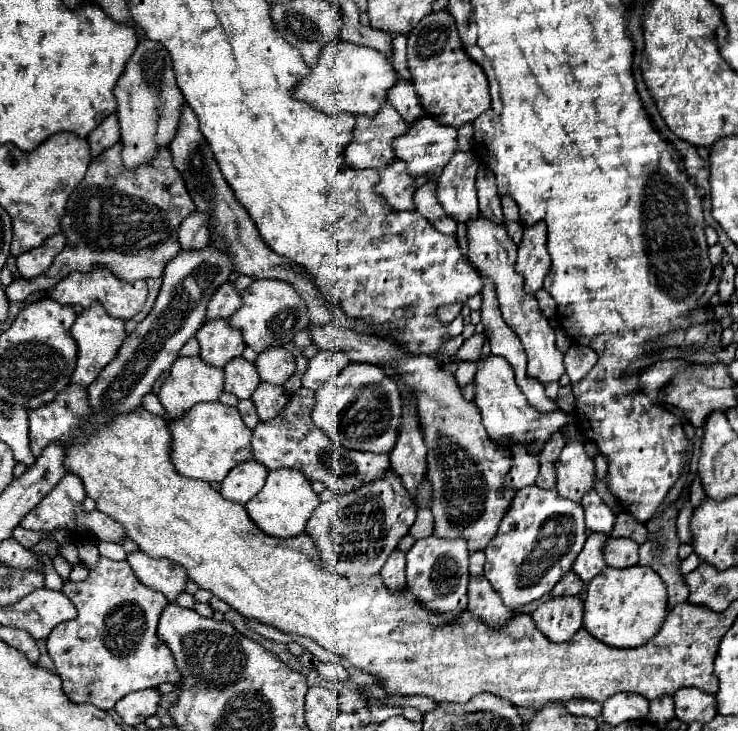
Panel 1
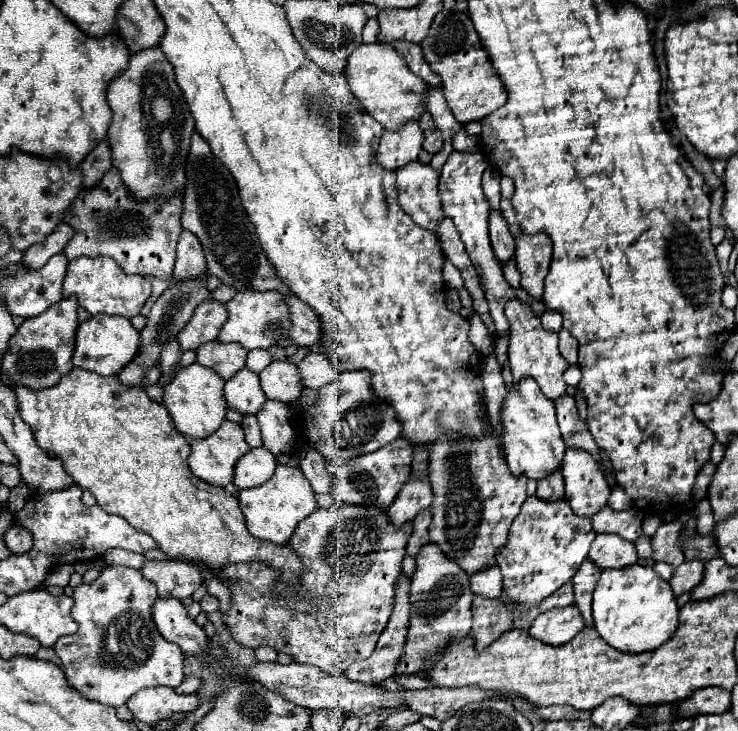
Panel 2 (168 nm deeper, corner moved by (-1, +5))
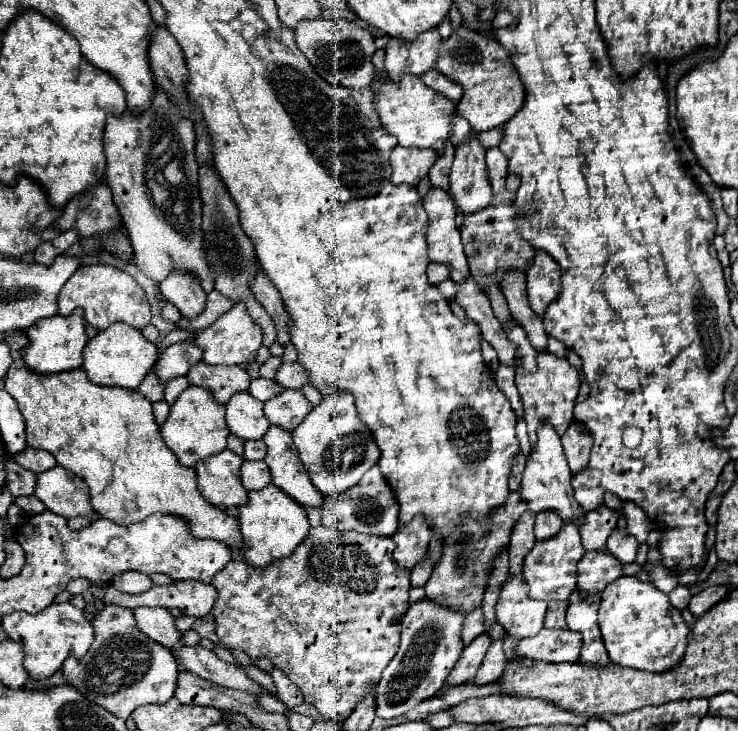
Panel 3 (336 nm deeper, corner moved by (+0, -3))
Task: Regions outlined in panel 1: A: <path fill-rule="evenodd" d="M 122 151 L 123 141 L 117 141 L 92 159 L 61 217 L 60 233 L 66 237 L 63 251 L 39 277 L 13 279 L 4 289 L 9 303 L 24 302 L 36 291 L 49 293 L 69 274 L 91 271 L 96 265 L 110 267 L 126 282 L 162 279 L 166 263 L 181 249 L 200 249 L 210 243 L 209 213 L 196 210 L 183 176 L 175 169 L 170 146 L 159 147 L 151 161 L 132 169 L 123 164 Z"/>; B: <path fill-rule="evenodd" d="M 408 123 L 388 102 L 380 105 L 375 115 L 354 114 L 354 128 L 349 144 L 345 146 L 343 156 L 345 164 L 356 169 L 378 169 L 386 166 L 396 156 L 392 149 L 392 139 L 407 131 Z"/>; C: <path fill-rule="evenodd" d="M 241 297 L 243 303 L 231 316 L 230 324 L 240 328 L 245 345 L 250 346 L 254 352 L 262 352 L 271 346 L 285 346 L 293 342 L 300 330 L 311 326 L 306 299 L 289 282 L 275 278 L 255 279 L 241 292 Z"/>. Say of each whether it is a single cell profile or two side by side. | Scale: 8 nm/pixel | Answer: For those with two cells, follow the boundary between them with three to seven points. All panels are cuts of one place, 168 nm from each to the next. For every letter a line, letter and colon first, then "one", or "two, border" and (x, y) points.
A: two, border (195, 208), (180, 222), (177, 228), (178, 244), (182, 248)
B: one
C: one

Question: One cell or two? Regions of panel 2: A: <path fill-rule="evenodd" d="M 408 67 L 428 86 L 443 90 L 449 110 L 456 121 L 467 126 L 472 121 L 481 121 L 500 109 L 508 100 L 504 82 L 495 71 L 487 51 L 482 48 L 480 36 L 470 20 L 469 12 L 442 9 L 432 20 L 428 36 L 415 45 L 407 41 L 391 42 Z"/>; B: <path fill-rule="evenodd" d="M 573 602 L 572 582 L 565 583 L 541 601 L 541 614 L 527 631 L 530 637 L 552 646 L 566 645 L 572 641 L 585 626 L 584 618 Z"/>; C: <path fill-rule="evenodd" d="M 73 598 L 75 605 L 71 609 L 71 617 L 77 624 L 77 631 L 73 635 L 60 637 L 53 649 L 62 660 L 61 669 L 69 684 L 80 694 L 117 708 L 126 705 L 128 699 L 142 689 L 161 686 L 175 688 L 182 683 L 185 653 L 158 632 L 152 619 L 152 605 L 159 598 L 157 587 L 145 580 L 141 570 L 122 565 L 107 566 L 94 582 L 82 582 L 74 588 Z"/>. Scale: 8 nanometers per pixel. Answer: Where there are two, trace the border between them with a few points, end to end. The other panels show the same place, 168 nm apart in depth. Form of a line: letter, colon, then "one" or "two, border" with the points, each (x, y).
A: two, border (421, 44), (424, 59), (440, 77), (442, 88)
B: two, border (572, 605), (555, 607), (541, 613)
C: one

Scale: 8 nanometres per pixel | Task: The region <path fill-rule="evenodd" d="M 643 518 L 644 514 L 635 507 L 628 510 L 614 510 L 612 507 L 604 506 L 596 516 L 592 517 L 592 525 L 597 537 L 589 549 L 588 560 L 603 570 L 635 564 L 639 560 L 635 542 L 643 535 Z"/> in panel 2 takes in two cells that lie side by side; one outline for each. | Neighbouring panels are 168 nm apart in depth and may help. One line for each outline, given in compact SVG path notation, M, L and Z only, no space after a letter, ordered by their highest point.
M604 506L592 517L596 534L615 533L629 544L635 544L642 534L644 514L635 507L628 510L614 510Z
M605 533L595 537L589 549L588 560L605 570L628 567L639 558L635 544L629 544L615 533Z

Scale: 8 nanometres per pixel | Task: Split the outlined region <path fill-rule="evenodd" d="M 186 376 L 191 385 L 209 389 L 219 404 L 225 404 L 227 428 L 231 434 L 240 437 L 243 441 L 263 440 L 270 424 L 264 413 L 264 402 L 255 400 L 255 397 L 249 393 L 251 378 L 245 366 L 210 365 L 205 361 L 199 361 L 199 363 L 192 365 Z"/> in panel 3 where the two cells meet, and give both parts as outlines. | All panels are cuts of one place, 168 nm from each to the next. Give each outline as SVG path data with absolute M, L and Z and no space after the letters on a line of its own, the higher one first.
M205 361L192 365L186 374L191 385L209 389L219 404L226 404L237 392L247 392L251 378L245 366L210 365Z
M249 390L237 392L225 404L226 423L230 433L247 440L263 440L270 424L264 413L264 402L255 400Z

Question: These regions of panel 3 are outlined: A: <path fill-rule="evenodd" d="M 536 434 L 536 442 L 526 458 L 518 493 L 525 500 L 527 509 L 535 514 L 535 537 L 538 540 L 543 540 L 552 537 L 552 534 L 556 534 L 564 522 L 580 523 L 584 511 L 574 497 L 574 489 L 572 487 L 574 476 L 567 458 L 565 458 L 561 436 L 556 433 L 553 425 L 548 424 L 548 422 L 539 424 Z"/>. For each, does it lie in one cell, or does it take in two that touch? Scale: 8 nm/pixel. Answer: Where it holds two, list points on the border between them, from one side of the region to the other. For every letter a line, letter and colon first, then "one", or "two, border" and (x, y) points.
A: two, border (535, 514), (552, 509), (563, 522)

